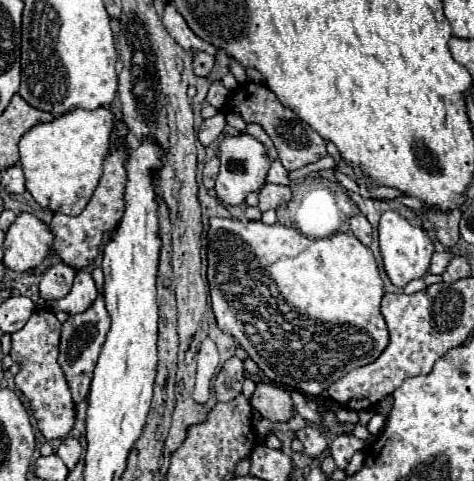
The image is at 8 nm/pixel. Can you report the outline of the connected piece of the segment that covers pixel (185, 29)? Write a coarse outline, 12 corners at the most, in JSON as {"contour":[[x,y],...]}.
{"contour":[[165,2],[163,26],[185,48],[215,56],[217,48],[197,38],[173,2]]}

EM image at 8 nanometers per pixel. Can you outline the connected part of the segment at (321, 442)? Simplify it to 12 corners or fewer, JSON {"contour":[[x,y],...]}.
{"contour":[[315,426],[297,432],[303,452],[311,458],[327,450],[323,432]]}

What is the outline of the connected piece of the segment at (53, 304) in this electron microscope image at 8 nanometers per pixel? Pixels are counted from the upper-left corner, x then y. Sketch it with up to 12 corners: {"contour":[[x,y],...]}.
{"contour":[[77,272],[71,292],[49,300],[51,312],[85,312],[99,296],[89,272]]}

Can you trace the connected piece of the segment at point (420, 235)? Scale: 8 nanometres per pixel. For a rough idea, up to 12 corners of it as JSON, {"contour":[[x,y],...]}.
{"contour":[[393,210],[381,214],[379,248],[391,284],[423,278],[433,242]]}

